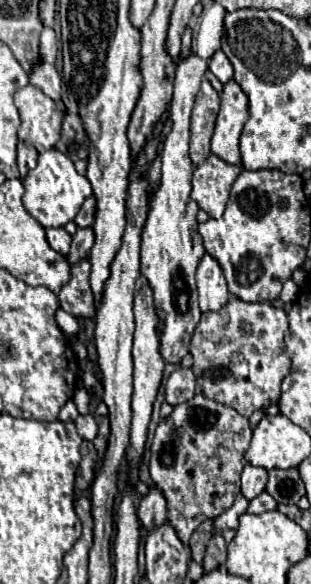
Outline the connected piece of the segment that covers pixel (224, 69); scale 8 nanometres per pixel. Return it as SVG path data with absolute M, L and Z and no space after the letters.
M216 50L216 54L210 58L210 62L208 62L208 68L210 68L210 72L222 82L222 84L226 84L228 80L232 80L232 64L230 64L230 60L226 58L226 54L222 52L222 50Z

